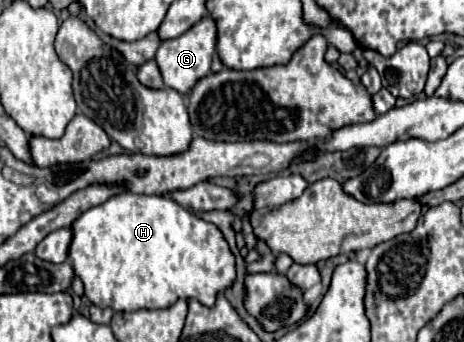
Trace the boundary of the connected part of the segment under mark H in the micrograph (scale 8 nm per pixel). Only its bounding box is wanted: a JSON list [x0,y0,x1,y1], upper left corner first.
[70,191,236,311]

